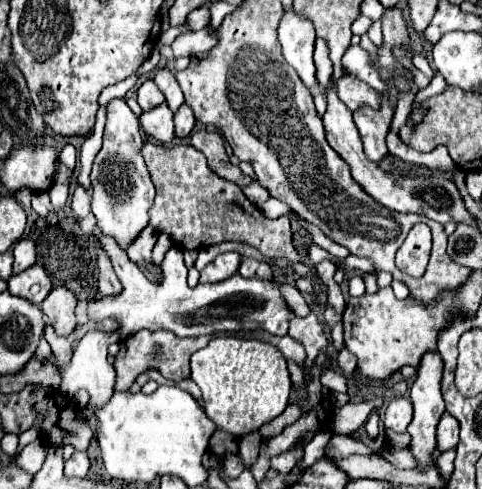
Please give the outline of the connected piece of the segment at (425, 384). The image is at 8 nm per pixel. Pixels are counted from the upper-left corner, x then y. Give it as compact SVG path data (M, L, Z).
M439 351L425 353L417 367L415 383L411 385L411 401L413 401L415 415L407 429L411 435L411 453L415 455L419 467L425 467L431 463L431 453L435 449L435 427L445 411L445 403L443 403L443 395L441 395L441 377L443 377L443 359L441 359Z

